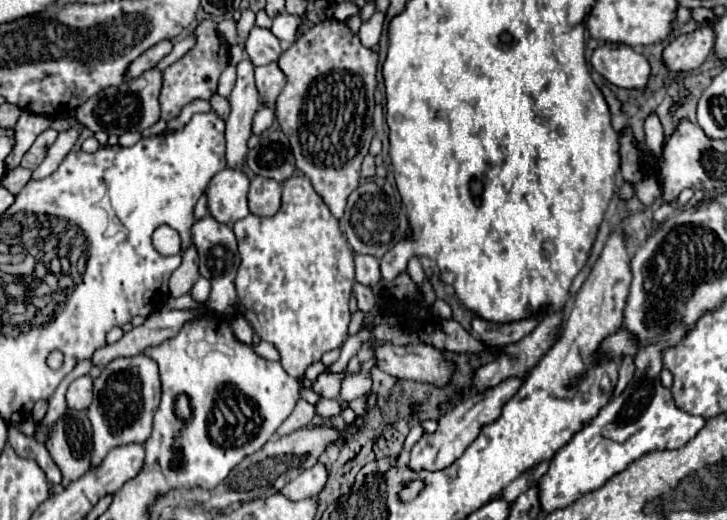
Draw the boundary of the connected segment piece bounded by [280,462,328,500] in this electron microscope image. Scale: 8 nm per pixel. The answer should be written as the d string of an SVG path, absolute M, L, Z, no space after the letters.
M318 462L310 470L304 470L296 480L286 484L280 490L280 494L284 494L290 500L304 500L308 496L320 494L320 490L326 486L326 482L328 482L328 470L322 462Z

